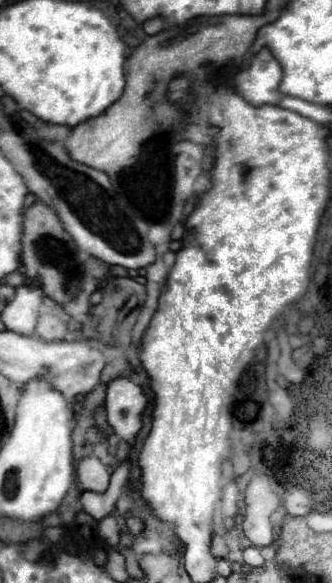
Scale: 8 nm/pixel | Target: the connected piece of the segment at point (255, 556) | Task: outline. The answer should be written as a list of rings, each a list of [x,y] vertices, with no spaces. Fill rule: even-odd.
[[[248,547],[244,551],[244,561],[250,567],[262,567],[264,565],[264,557],[262,557],[262,553],[260,553],[258,547]]]

